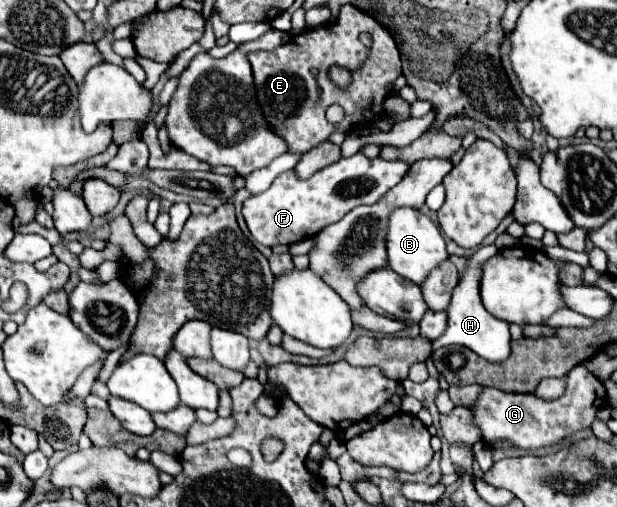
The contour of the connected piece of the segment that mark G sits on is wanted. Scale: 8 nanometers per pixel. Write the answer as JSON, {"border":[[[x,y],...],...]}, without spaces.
{"border":[[[573,366],[565,376],[565,394],[557,400],[543,400],[535,394],[507,394],[497,388],[483,388],[475,404],[469,408],[473,424],[481,430],[487,444],[509,442],[515,448],[541,448],[561,442],[565,436],[589,428],[599,408],[599,378],[585,366]]]}

